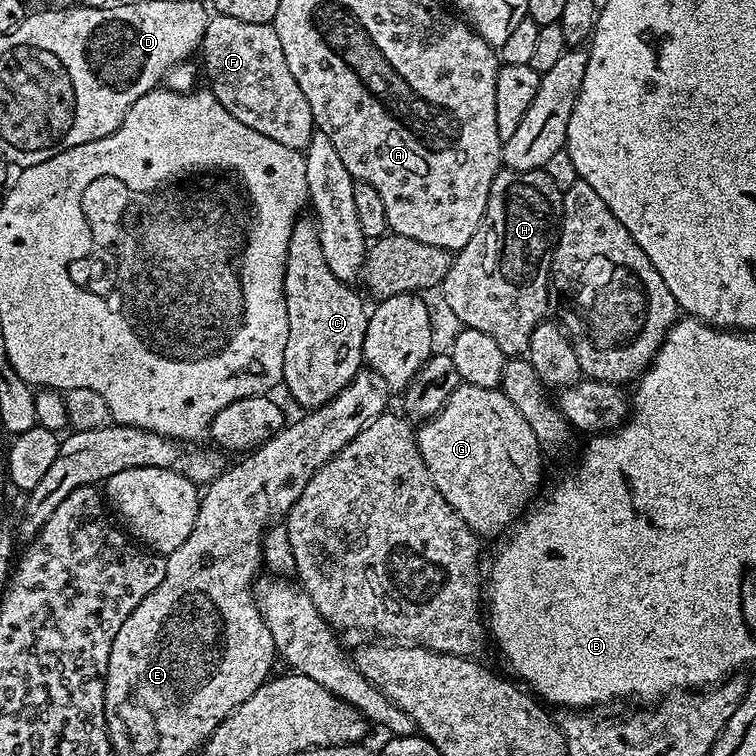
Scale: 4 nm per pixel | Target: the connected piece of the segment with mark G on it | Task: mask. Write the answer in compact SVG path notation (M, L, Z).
M461 382L458 390L450 394L446 406L442 406L439 414L431 420L423 421L416 428L416 440L422 462L426 462L430 478L434 478L434 486L442 490L442 498L446 498L446 502L454 506L456 513L480 538L499 537L507 533L533 503L532 492L538 491L544 480L546 456L540 451L538 438L534 438L534 430L530 430L526 418L518 414L514 402L510 402L510 398L506 398L506 394L499 388L470 386Z

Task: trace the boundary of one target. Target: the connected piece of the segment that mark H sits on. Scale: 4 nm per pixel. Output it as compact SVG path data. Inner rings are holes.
M497 172L490 186L486 210L474 238L455 253L449 273L442 285L447 305L457 314L463 327L482 330L490 334L505 357L520 358L530 346L530 334L550 312L550 269L552 250L560 227L560 216L564 212L564 194L561 188L550 182L548 173Z

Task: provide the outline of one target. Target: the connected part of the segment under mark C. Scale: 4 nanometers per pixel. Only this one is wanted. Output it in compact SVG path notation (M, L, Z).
M297 219L292 228L284 275L284 301L290 330L286 338L282 384L288 387L289 394L301 404L301 409L311 410L333 400L362 371L364 339L370 312L367 307L364 309L364 300L352 289L351 283L334 278L330 266L326 266L326 258L322 258L322 242L318 238L315 219L304 219Z

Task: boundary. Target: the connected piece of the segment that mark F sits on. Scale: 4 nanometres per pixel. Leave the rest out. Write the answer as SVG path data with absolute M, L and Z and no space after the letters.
M213 15L206 26L203 52L202 72L208 75L207 87L215 94L216 102L224 107L225 112L234 114L234 118L250 126L250 130L258 130L258 134L266 134L266 138L274 138L274 142L282 142L282 146L307 149L317 126L310 102L306 102L306 94L302 94L298 82L294 82L294 74L290 74L290 66L286 66L286 54L282 54L282 42L278 42L278 34L272 24L242 22L239 18Z

